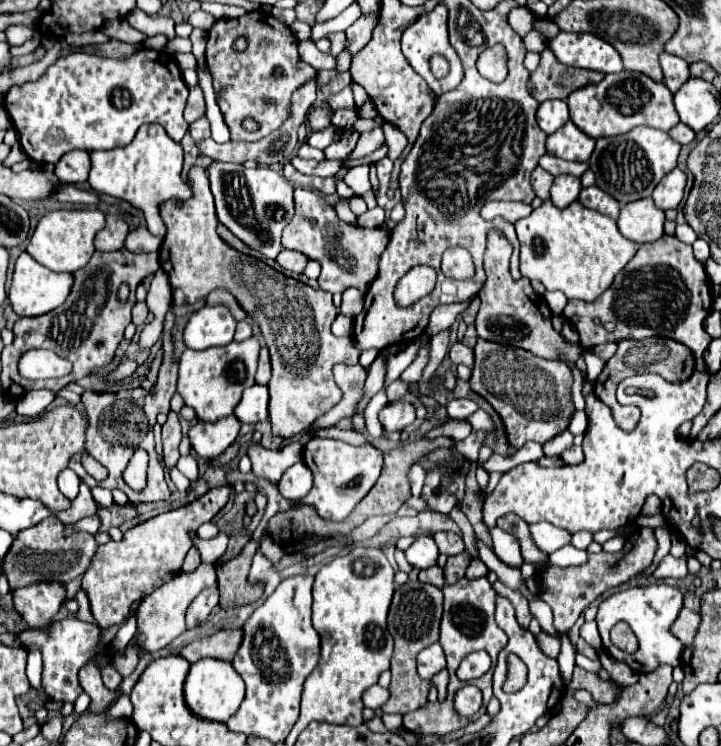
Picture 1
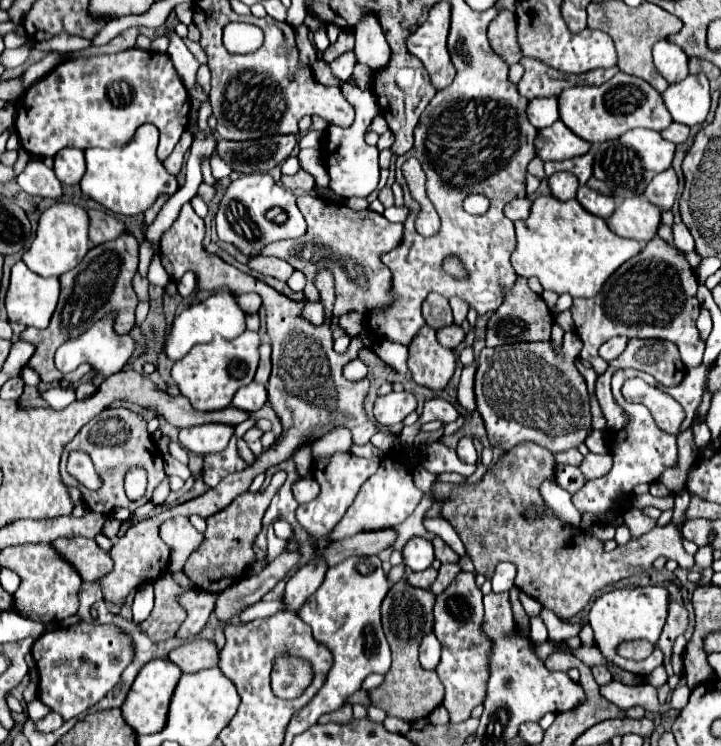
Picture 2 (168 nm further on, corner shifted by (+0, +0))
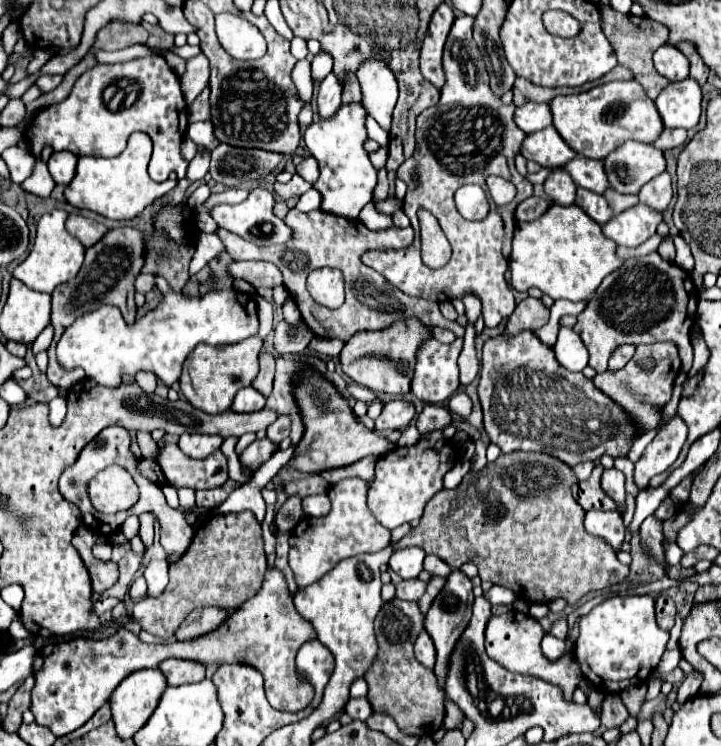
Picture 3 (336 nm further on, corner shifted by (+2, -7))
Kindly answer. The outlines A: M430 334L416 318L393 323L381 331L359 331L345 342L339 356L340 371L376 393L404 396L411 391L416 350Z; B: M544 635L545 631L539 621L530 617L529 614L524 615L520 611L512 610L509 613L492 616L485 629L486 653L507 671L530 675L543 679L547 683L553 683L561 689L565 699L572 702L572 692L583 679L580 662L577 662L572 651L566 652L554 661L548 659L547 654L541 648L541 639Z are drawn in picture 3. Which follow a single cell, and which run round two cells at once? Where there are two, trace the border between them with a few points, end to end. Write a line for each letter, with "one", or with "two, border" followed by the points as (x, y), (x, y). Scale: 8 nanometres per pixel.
A: one
B: one

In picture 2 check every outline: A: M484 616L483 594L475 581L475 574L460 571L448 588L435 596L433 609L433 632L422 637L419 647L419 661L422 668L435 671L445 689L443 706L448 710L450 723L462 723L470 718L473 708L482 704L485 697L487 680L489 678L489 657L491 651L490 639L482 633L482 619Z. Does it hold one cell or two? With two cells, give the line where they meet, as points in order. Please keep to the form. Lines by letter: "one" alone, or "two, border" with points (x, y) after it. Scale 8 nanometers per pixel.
A: two, border (432, 633), (440, 645), (440, 656), (434, 668), (435, 670)

